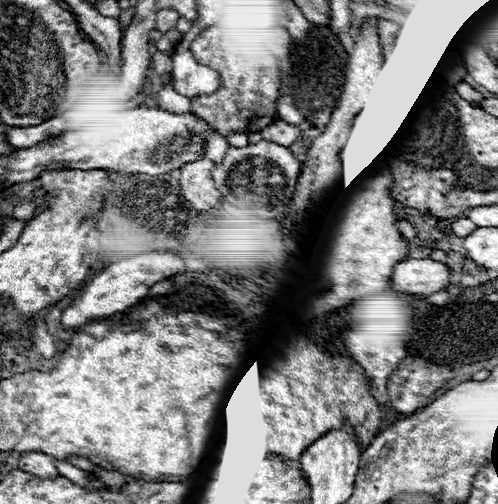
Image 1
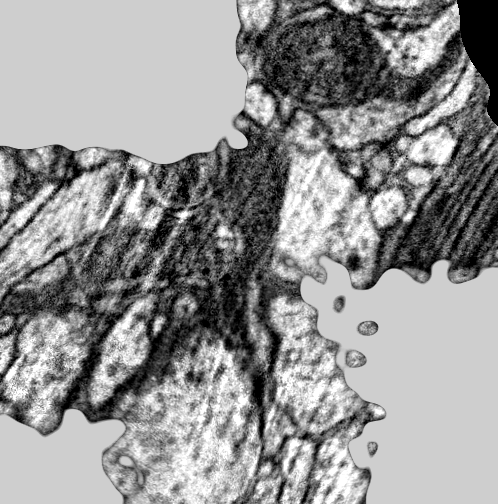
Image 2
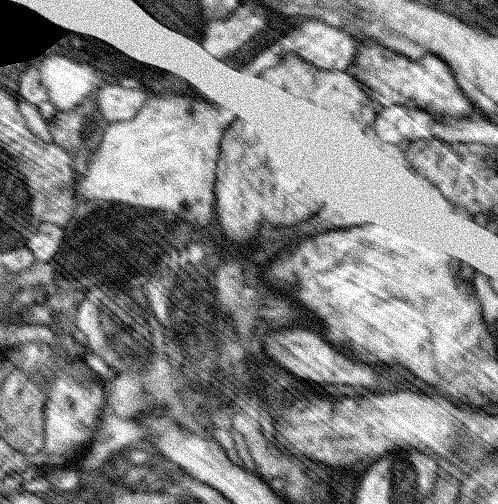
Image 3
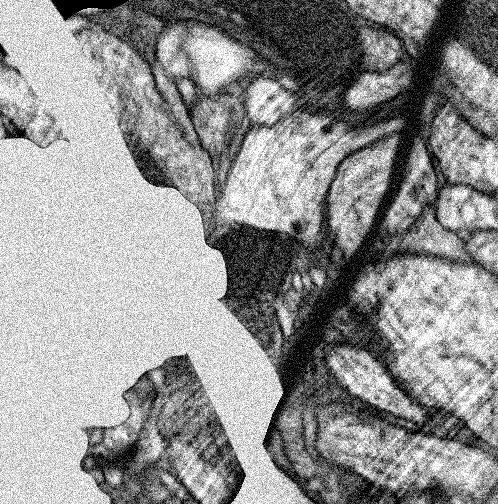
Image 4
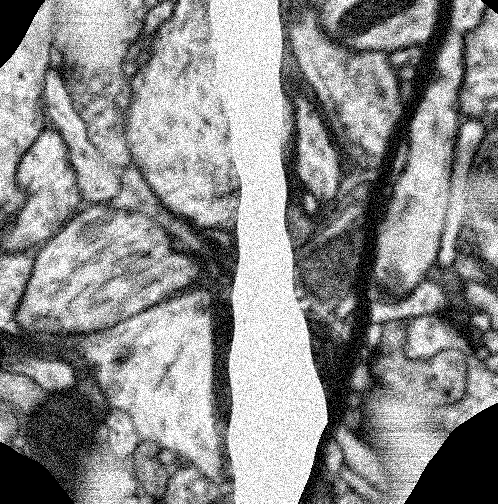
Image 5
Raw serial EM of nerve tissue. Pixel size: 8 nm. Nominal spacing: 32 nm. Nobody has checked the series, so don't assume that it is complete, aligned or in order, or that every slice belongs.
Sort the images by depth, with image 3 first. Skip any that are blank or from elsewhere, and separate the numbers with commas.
3, 4, 5, 2, 1

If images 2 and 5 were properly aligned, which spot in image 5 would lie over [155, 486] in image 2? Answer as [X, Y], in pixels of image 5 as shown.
[186, 73]

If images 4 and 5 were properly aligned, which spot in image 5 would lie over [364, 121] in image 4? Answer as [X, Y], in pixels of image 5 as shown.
[64, 353]

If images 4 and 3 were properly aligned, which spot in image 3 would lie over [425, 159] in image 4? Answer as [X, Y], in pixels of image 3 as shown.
[357, 91]

